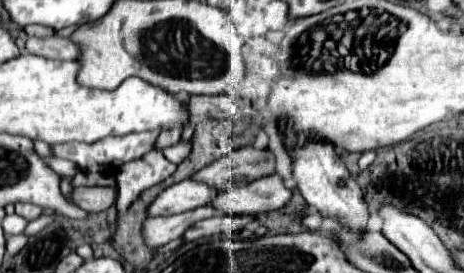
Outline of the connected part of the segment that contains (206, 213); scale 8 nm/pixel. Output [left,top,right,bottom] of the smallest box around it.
[143,205,223,247]

